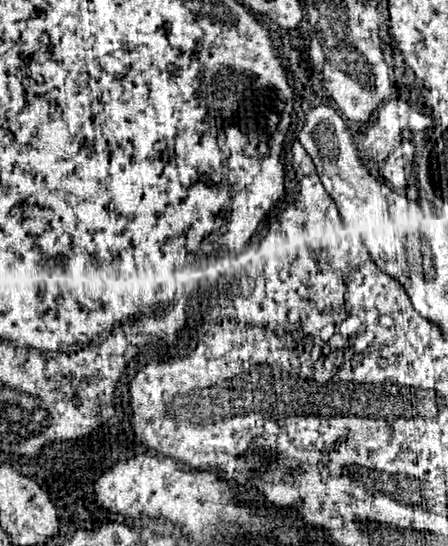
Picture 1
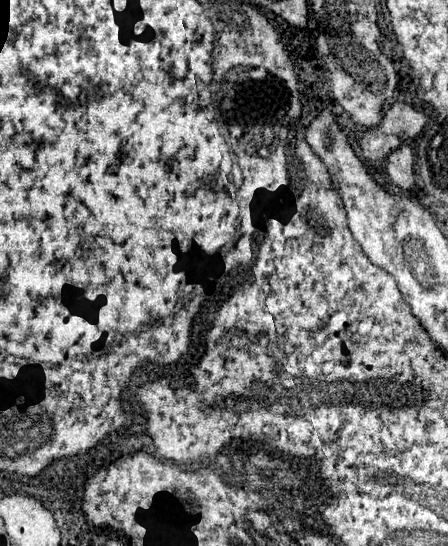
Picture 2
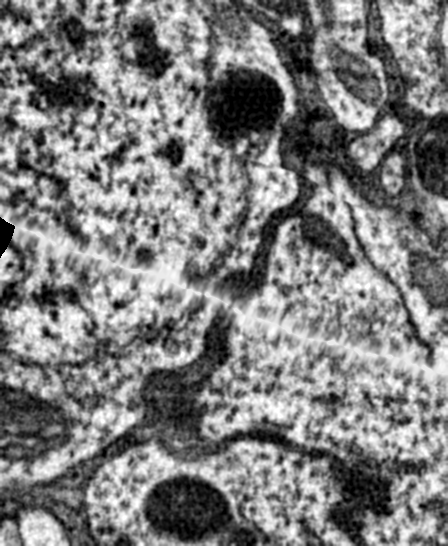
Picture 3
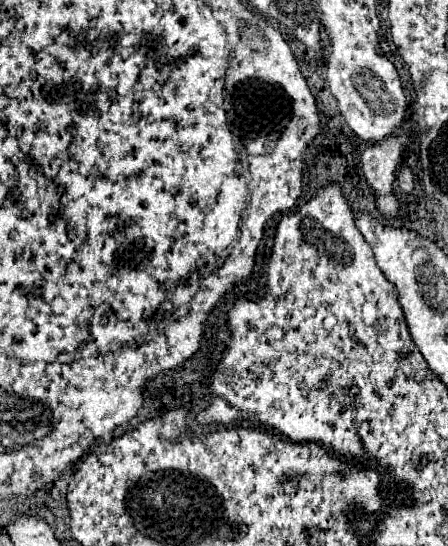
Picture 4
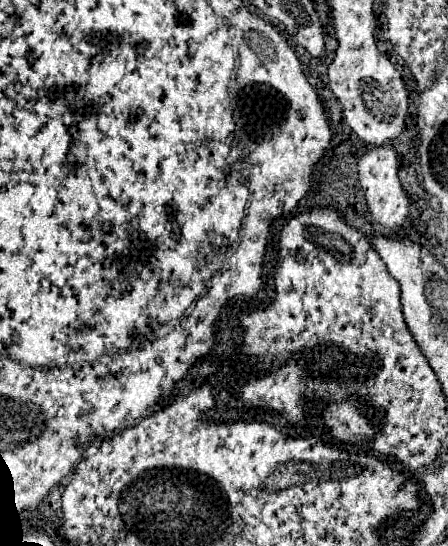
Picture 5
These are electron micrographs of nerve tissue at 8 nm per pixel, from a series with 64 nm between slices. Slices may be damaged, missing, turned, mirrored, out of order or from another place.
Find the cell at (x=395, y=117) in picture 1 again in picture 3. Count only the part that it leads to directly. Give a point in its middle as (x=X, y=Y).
(x=367, y=151)

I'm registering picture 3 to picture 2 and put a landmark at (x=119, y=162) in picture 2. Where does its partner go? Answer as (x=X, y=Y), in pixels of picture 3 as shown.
(x=120, y=156)

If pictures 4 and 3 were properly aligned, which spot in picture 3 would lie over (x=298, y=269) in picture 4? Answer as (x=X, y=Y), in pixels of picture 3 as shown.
(x=301, y=270)

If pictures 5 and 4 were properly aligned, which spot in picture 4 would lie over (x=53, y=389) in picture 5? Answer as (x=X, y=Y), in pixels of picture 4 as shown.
(x=53, y=389)

